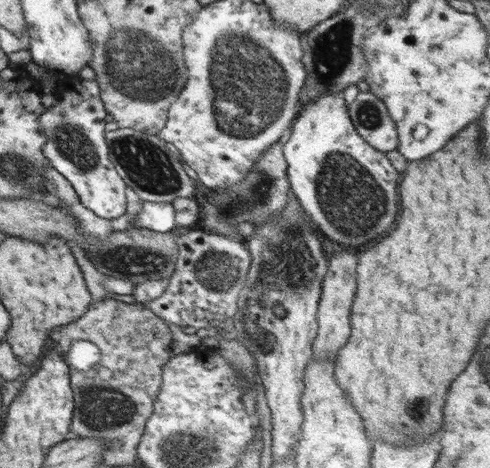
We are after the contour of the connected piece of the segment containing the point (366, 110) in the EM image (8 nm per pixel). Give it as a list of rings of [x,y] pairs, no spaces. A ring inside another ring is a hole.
[[[358,92],[347,108],[356,131],[378,151],[396,150],[398,130],[386,105],[372,92]]]

